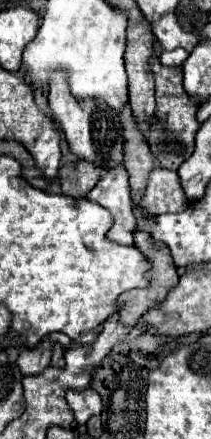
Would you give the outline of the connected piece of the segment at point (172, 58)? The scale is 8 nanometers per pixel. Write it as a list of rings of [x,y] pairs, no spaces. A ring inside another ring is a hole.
[[[177,48],[177,50],[171,50],[171,52],[163,50],[161,52],[161,64],[163,66],[183,66],[183,62],[187,60],[187,56],[189,54],[183,48]]]

